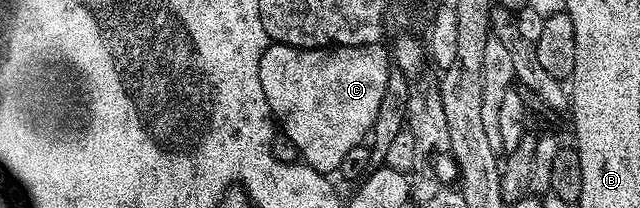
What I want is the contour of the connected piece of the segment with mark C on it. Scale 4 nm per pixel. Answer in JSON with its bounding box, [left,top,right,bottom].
[257,42,391,176]

